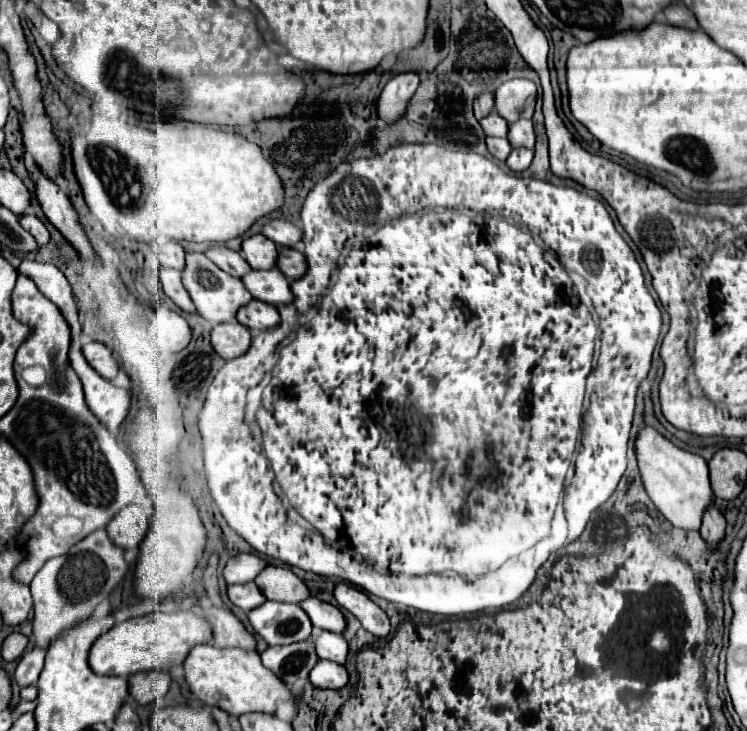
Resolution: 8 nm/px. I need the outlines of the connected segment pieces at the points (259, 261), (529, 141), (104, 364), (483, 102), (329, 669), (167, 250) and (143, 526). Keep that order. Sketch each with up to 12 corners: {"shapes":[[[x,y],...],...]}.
{"shapes":[[[256,234],[242,256],[254,270],[276,266],[278,246]],[[532,120],[510,124],[512,148],[534,148]],[[86,342],[86,362],[106,380],[118,376],[112,352],[100,342]],[[482,92],[474,98],[474,114],[480,120],[494,108],[494,96]],[[320,660],[310,672],[316,688],[344,688],[348,672]],[[176,242],[158,250],[160,264],[184,268],[184,248]],[[138,504],[122,508],[108,536],[124,550],[138,548],[148,516]]]}

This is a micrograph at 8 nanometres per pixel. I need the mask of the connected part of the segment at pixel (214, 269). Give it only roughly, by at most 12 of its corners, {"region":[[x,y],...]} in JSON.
{"region":[[200,252],[182,282],[210,324],[234,322],[254,300],[240,278]]}

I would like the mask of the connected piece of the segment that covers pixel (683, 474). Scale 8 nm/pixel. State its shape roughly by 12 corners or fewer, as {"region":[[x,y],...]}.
{"region":[[650,426],[642,484],[676,528],[698,532],[714,502],[708,462]]}

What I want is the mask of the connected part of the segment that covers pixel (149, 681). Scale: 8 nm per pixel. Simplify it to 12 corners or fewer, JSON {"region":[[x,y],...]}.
{"region":[[166,672],[128,676],[136,704],[150,704],[170,688]]}

